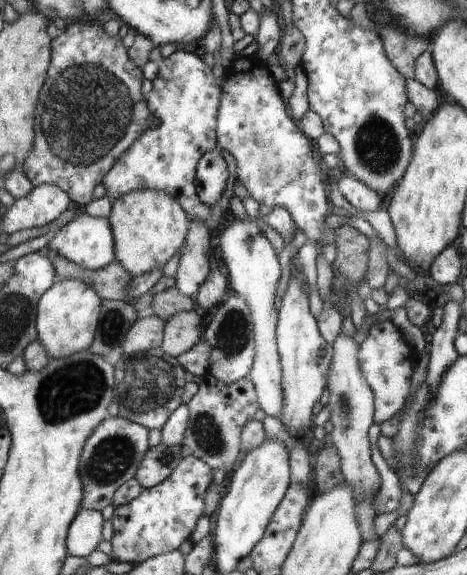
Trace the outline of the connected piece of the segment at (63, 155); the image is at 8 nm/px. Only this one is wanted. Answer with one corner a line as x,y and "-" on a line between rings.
67,23
66,31
60,33
56,39
51,42
51,63
48,69
48,77
44,87
40,89
40,97
38,97
36,111
34,113
34,143
33,149
26,161
24,161
21,171
26,175
26,178
32,183
32,186
42,186
51,184
60,187
62,191
66,192
70,197
72,204
83,209
87,204
93,201
94,189
97,185
103,183
111,168
115,165
116,159
124,153
124,151
132,145
132,143
139,137
139,134
152,127
154,121
150,118
148,107
140,95
140,85
142,85
142,71
131,60
130,53
126,53
124,45
122,45
122,38
110,37
108,33
98,33
96,27
90,25
71,25

